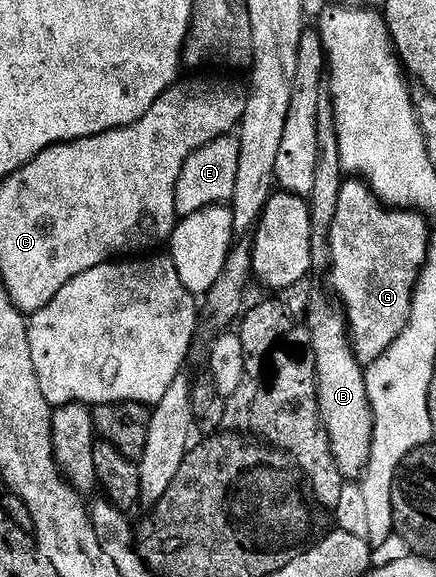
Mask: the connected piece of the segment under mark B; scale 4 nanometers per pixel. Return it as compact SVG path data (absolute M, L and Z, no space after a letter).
M319 292L312 294L307 327L313 334L313 353L317 359L319 384L319 413L329 437L330 451L344 479L353 480L360 477L369 464L374 436L374 414L367 394L365 368L354 354L347 335L345 313L331 298L330 300Z

